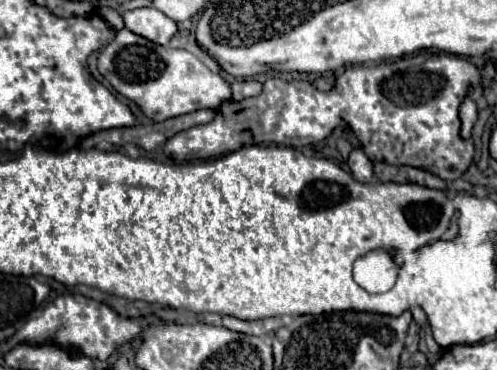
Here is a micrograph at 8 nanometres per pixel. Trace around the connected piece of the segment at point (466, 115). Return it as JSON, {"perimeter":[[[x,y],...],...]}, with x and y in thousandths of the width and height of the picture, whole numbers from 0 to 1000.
{"perimeter":[[[936,265],[936,276],[928,281],[928,303],[924,303],[924,319],[928,319],[928,373],[948,373],[948,346],[960,324],[960,286],[952,276],[952,265]]]}

